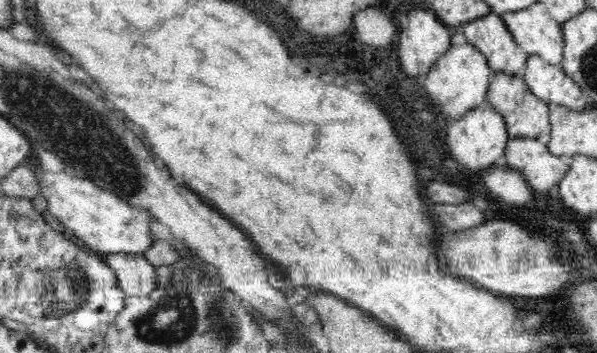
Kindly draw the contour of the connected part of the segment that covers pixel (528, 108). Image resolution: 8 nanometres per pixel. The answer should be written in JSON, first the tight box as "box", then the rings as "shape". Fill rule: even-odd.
{"box":[486,72,551,139],"shape":[[[494,72],[491,84],[486,94],[486,102],[497,107],[505,117],[508,137],[537,137],[547,139],[551,130],[550,107],[547,101],[535,96],[529,89],[523,75],[510,74],[509,72]]]}

